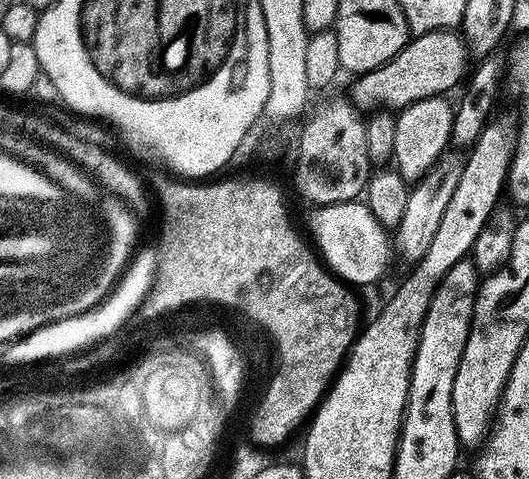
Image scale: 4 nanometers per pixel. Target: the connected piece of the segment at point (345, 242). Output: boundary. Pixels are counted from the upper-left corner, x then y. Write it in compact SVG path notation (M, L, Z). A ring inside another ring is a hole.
M355 200L333 206L317 206L312 212L306 225L307 233L324 264L337 278L361 288L378 281L387 272L394 259L394 242L367 204Z

